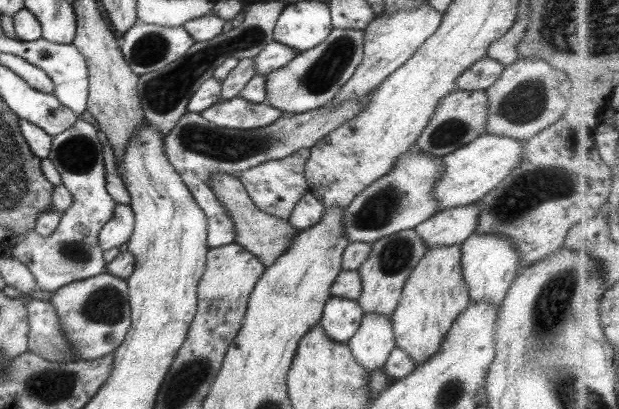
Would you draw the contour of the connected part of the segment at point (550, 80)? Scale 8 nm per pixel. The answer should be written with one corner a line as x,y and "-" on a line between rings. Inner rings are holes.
530,57
503,67
498,80
484,92
489,110
484,133
526,141
562,118
571,96
571,82
565,72
552,68
544,59

